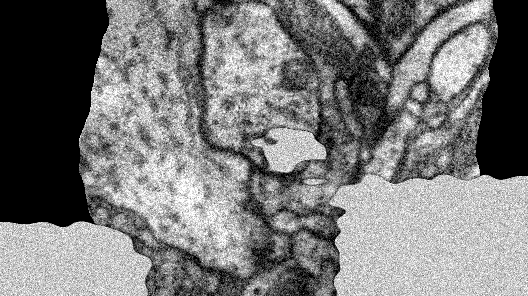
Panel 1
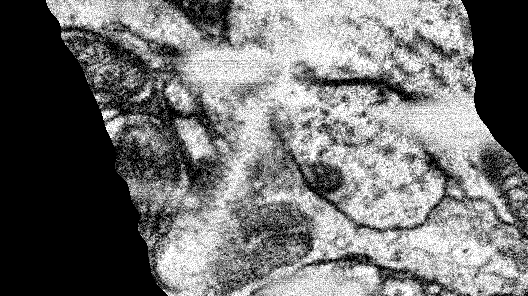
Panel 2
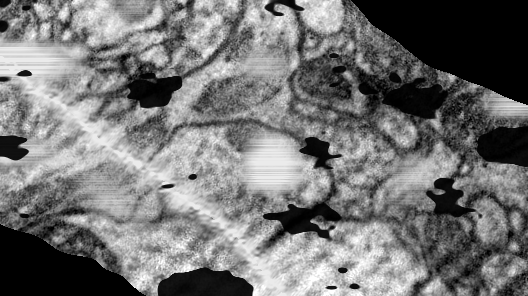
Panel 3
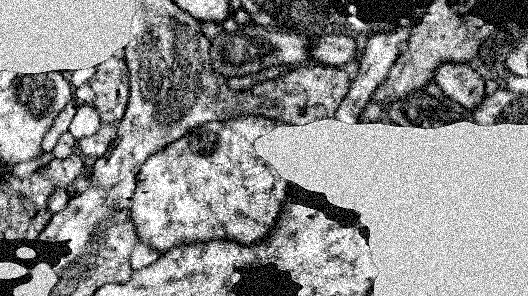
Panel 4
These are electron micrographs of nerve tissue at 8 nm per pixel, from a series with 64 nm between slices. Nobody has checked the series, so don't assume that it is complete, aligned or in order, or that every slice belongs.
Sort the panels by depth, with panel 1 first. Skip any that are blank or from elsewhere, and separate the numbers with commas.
1, 3, 4, 2

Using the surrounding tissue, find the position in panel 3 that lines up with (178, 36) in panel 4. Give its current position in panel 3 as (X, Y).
(283, 36)

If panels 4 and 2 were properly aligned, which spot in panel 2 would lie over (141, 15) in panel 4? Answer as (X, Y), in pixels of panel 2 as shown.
(228, 281)

